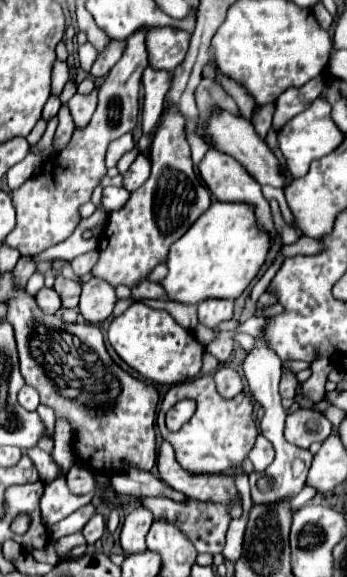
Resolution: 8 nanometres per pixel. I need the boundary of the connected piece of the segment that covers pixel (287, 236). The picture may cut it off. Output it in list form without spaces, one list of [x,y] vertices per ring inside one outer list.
[[[270,200],[269,204],[271,207],[275,228],[281,238],[282,244],[289,245],[295,243],[299,239],[300,234],[293,227],[286,224],[277,201]]]

